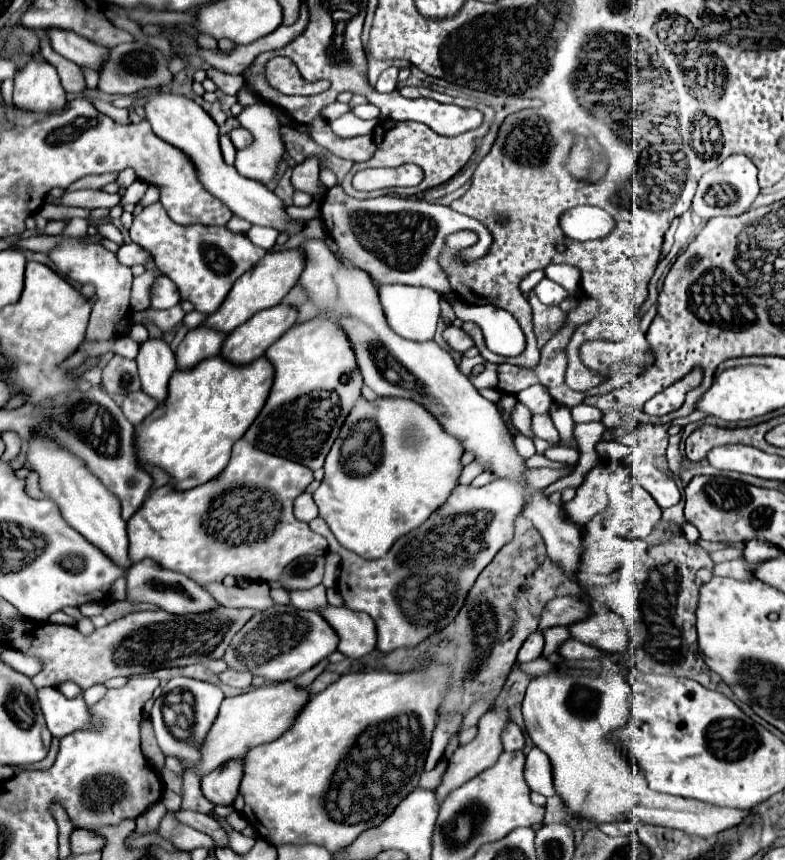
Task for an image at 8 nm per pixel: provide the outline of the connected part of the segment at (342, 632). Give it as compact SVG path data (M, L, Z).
M327 604L325 608L319 608L317 612L327 620L327 624L339 636L337 650L343 652L345 656L361 658L375 648L377 644L375 622L365 612L353 612L345 606L337 608L331 604Z

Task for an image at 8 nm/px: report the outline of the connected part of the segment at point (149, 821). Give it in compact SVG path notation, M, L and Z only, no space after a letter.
M157 802L157 804L151 808L151 812L143 814L143 816L137 820L137 830L139 830L139 832L155 832L155 830L159 828L159 822L161 822L161 818L163 818L165 812L167 812L167 810L165 810L163 802Z

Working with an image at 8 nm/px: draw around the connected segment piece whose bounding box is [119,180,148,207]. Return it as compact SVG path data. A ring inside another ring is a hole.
M135 180L127 189L124 195L121 198L120 206L125 206L127 204L136 205L140 199L142 194L144 195L148 185L139 180Z

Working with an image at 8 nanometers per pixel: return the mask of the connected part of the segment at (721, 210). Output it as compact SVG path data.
M731 154L717 168L713 168L701 176L691 210L695 214L699 214L701 218L739 216L751 208L757 194L759 194L759 184L757 184L755 164L745 154Z

